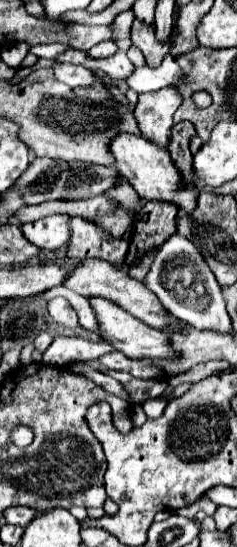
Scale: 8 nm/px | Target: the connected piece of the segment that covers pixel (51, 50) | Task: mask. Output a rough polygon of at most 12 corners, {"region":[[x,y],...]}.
{"region":[[51,43],[32,46],[30,53],[38,58],[55,59],[71,48]]}

